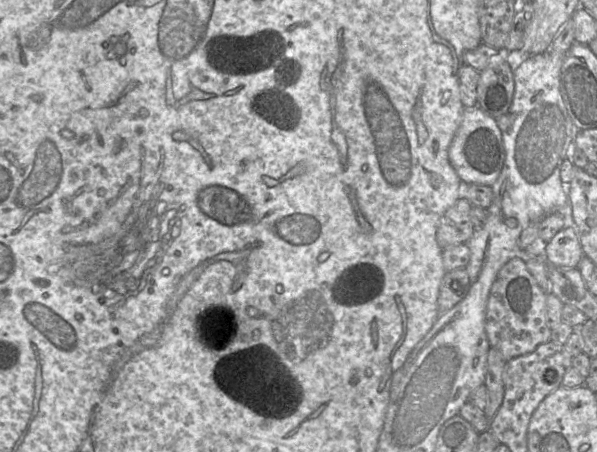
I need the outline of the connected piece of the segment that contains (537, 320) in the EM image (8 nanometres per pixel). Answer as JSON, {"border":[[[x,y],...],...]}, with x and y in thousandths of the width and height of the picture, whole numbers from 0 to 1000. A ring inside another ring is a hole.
{"border":[[[869,569],[854,573],[831,608],[814,677],[812,732],[821,768],[834,774],[846,799],[889,781],[905,761],[921,754],[923,728],[915,715],[915,646],[884,602],[879,577]]]}

